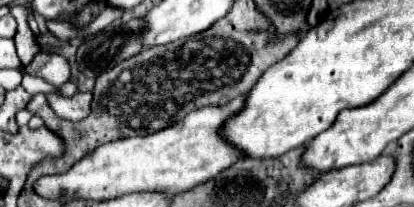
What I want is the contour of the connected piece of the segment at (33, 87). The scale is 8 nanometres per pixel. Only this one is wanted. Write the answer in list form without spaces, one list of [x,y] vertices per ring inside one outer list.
[[[28,73],[23,74],[22,87],[32,95],[37,93],[57,93],[57,88],[49,83],[47,83],[44,79],[30,75]]]

